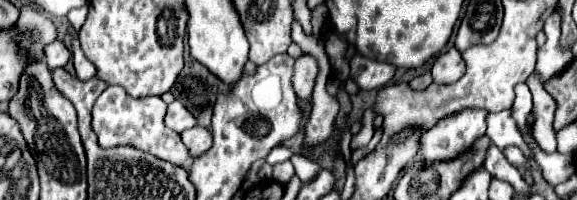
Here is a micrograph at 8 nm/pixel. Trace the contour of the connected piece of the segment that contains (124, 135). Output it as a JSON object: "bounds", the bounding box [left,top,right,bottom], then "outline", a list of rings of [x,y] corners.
{"bounds":[91,87,191,167],"outline":[[[107,87],[93,105],[91,127],[97,135],[99,145],[105,149],[117,147],[117,145],[127,145],[127,147],[141,149],[145,153],[153,153],[155,157],[169,161],[173,165],[187,167],[191,163],[189,149],[183,145],[179,133],[173,133],[169,127],[165,127],[165,123],[163,123],[165,111],[167,111],[167,105],[161,97],[135,99],[121,87]]]}

